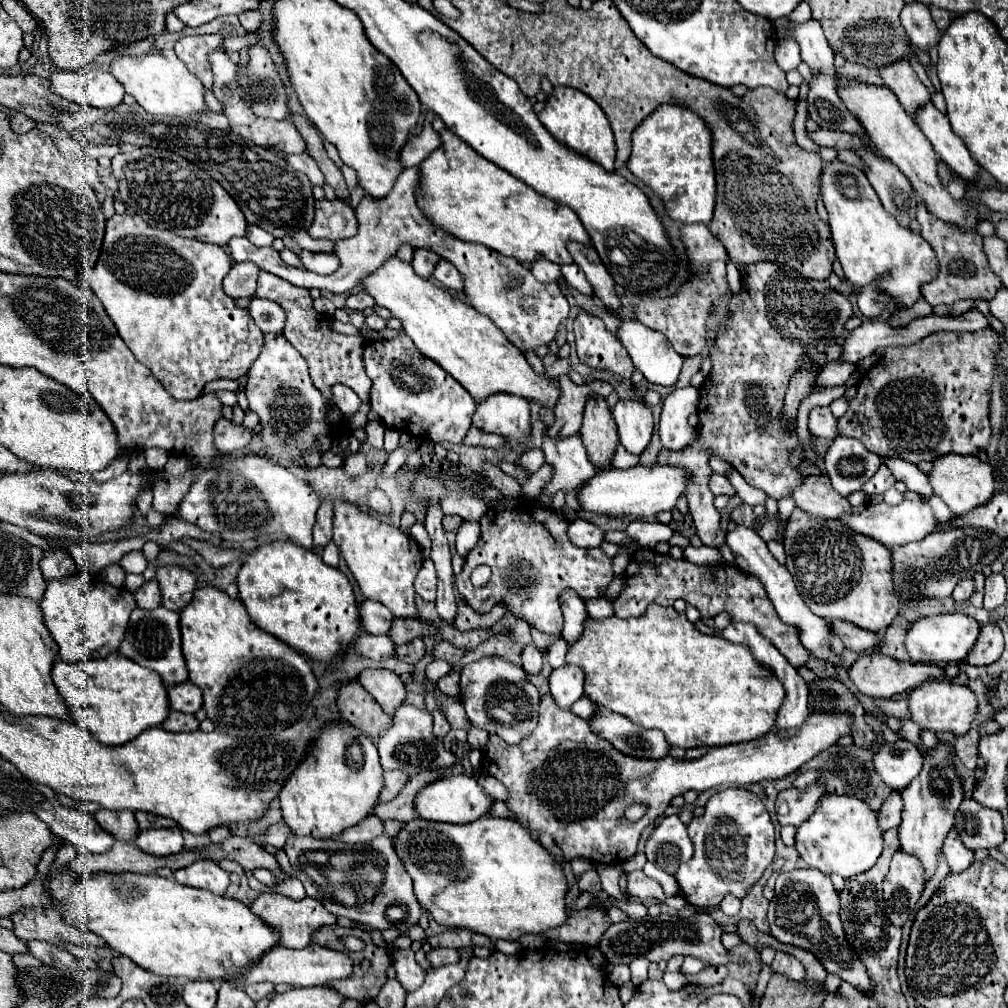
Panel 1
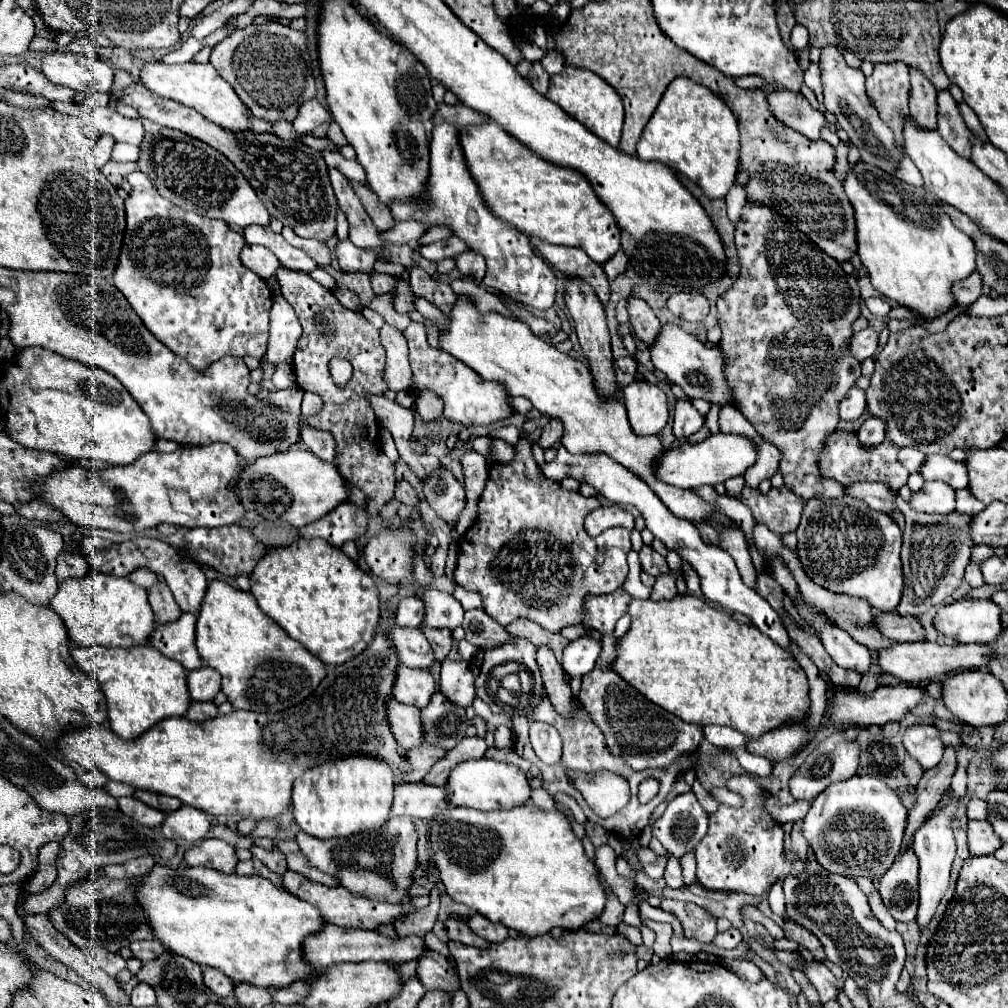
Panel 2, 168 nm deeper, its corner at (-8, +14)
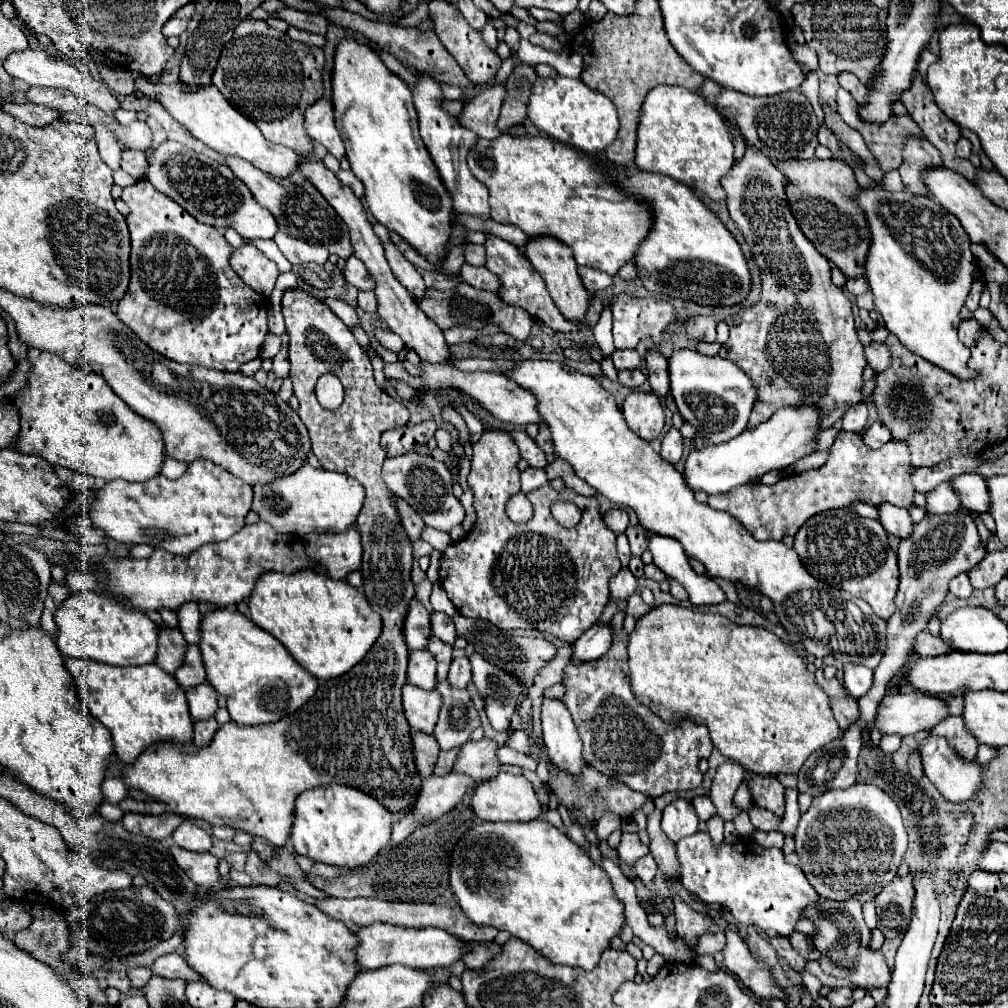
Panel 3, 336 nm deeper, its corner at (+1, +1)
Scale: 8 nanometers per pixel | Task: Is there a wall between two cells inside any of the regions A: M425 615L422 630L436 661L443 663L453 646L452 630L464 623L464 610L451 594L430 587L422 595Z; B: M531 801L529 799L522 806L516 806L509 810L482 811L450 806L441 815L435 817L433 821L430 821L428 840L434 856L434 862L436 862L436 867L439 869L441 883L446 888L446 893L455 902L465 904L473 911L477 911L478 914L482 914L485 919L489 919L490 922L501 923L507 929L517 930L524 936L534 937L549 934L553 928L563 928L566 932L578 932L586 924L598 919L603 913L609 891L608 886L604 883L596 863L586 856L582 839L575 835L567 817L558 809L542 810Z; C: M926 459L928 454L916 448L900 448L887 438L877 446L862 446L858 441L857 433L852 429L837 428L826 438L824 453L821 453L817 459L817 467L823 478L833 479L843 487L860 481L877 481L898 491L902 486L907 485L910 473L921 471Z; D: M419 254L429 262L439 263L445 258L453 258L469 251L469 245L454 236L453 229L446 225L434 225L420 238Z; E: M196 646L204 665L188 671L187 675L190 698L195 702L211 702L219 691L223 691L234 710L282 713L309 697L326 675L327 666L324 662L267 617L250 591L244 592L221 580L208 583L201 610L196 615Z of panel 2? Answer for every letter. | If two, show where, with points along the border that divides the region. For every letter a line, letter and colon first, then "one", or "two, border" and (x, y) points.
A: two, border (422, 627), (429, 626), (451, 630)
B: one
C: two, border (900, 448), (897, 452), (898, 461), (910, 472)
D: two, border (453, 236), (451, 235), (423, 245)
E: two, border (204, 665), (212, 667), (220, 675), (221, 690)

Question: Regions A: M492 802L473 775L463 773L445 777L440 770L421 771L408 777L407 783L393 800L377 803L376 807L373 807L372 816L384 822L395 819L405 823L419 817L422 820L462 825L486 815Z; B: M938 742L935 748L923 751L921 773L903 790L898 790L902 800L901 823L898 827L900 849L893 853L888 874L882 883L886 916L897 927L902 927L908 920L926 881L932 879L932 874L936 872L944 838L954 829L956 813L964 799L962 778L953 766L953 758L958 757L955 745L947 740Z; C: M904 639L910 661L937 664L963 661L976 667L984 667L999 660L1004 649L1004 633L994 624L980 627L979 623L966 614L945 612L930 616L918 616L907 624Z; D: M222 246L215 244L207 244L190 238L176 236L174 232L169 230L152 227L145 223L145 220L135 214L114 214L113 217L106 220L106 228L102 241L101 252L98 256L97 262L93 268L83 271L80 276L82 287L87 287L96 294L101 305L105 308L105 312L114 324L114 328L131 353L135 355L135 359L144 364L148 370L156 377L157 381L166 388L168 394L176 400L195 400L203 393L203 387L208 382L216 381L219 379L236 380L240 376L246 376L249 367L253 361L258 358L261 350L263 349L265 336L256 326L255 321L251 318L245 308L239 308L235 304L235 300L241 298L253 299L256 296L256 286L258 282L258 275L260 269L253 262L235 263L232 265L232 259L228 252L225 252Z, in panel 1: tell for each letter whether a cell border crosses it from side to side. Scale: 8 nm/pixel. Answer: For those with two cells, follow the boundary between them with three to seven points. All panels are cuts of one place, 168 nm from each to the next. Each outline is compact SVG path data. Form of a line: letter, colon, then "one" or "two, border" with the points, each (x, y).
A: two, border (443, 776), (429, 781), (414, 796), (412, 804), (416, 816)
B: two, border (900, 849), (913, 854), (920, 862), (925, 881)
C: two, border (980, 627), (975, 642), (963, 660)
D: two, border (232, 265), (221, 282), (221, 289), (233, 301)

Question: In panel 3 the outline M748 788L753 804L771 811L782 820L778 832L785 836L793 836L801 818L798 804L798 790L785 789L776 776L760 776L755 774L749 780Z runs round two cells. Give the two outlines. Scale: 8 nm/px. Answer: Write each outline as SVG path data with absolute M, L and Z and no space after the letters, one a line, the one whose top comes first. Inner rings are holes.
M755 774L747 784L753 804L771 811L780 818L784 816L785 788L776 776Z
M785 789L785 812L779 823L778 832L785 836L793 836L801 818L798 804L798 790Z

